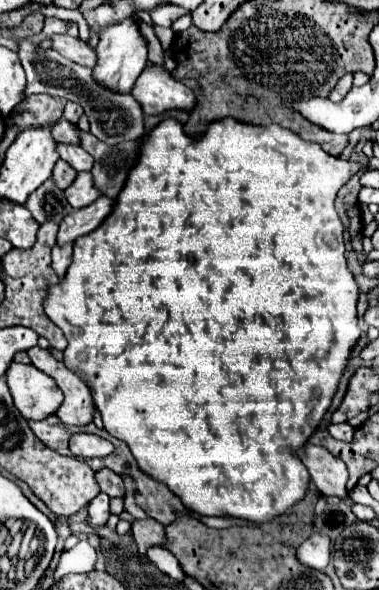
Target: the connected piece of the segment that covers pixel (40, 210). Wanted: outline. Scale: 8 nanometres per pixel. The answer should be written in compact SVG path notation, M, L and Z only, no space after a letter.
M47 179L39 189L35 189L25 205L37 223L45 221L61 223L63 217L73 211L73 207L65 199L63 189L59 189L53 179Z

